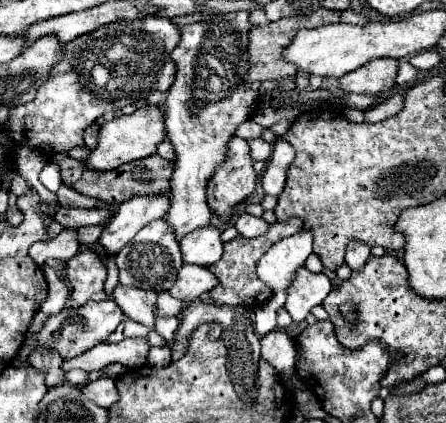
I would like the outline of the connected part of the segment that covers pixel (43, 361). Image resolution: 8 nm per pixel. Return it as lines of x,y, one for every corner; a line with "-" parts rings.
34,351
30,355
32,367
46,377
46,387
56,387
60,383
66,383
66,373
62,369
62,357
58,351

